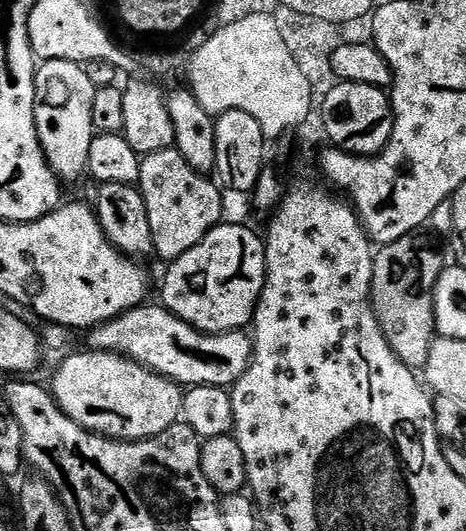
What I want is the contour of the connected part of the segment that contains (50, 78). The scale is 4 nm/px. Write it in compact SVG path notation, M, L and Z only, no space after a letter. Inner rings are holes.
M53 60L44 62L35 72L35 124L37 125L37 137L47 159L55 174L60 180L79 179L88 174L87 162L89 161L89 145L96 137L93 125L93 97L97 88L89 77L85 77L82 66L70 63L67 60Z

